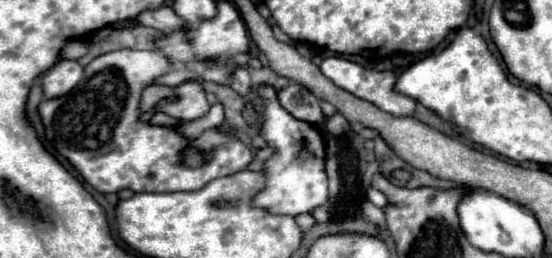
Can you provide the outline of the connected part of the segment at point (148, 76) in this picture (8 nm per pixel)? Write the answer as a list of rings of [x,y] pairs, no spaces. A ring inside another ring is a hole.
[[[116,50],[94,58],[86,68],[84,78],[78,82],[80,86],[66,96],[42,100],[38,104],[38,114],[52,148],[62,154],[98,192],[106,194],[124,188],[130,188],[132,192],[200,190],[210,180],[236,174],[252,162],[252,150],[218,128],[206,130],[196,140],[186,140],[174,128],[138,122],[138,104],[144,88],[170,70],[170,62],[160,52]],[[190,144],[210,150],[210,164],[200,168],[180,166],[180,154]]]

